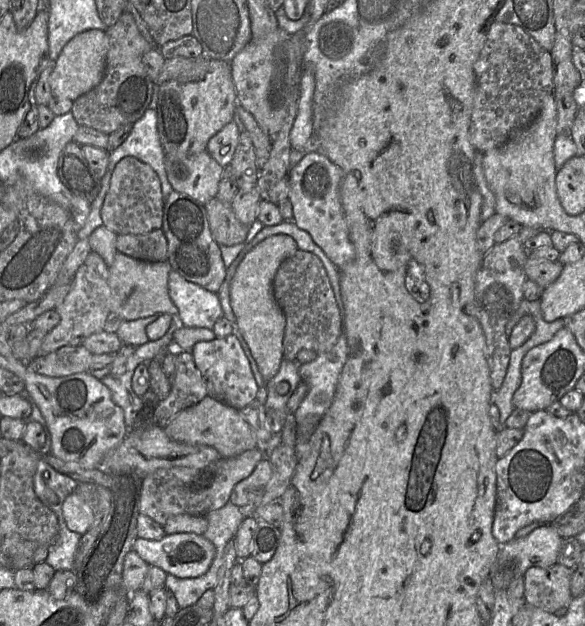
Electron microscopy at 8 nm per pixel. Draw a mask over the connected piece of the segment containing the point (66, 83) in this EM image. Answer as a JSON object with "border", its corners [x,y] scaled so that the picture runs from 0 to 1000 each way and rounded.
{"border":[[[149,48],[118,64],[91,101],[84,125],[91,157],[120,158],[126,163],[164,139],[179,120],[183,83],[185,59],[178,48]]]}

